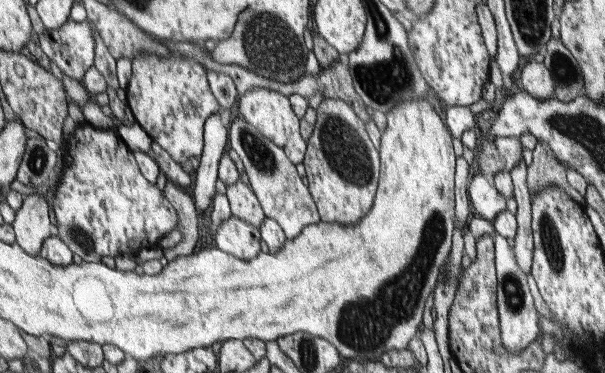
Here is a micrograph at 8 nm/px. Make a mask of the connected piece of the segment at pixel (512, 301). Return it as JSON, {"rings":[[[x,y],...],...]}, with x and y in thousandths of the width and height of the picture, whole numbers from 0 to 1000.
{"rings":[[[815,627],[815,660],[818,660],[818,724],[821,724],[821,853],[825,853],[825,901],[828,928],[841,949],[858,949],[871,928],[878,928],[884,912],[891,912],[891,874],[888,874],[888,836],[878,804],[878,788],[871,777],[868,729],[858,724],[858,713],[848,697],[845,660],[835,649],[831,633]]]}

